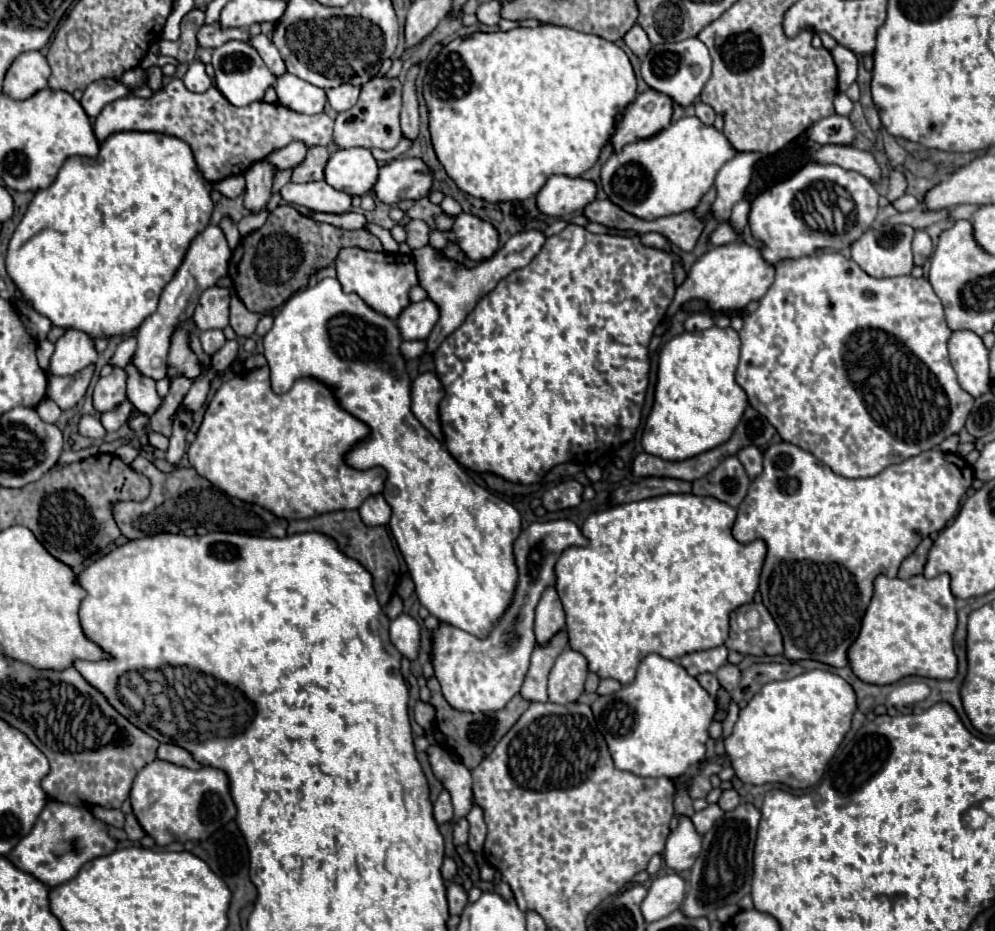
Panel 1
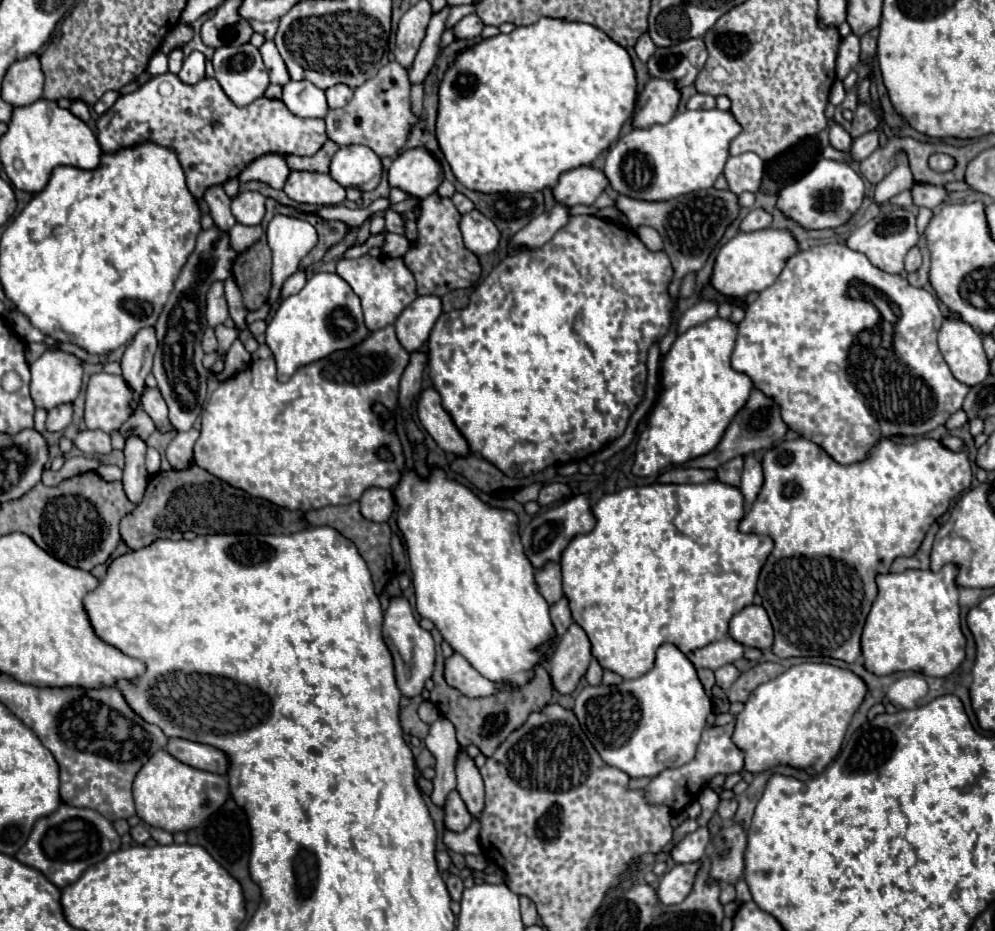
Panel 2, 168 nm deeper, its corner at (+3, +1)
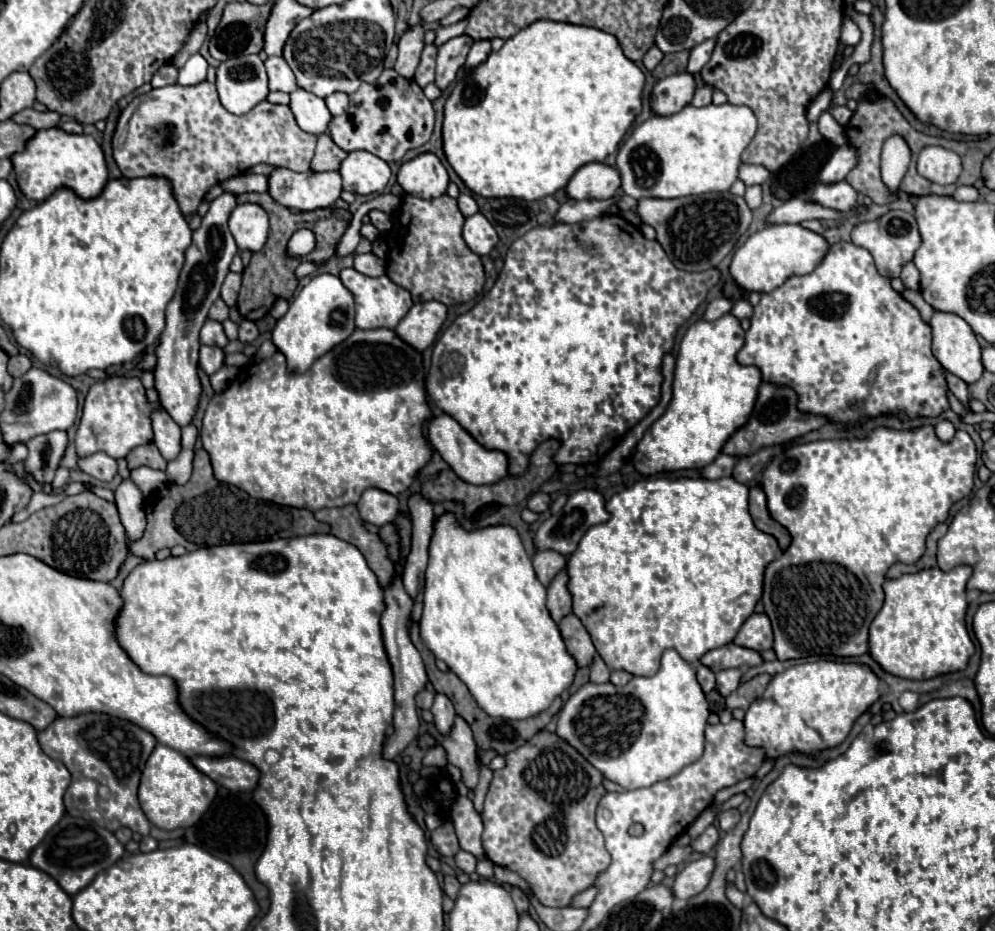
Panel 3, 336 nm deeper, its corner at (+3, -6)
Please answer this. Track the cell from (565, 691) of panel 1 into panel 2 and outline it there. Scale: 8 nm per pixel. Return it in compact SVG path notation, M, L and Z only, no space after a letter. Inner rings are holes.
M573 622L563 634L549 662L555 690L563 694L571 694L577 682L581 680L581 676L587 672L589 662L591 662L591 642L585 630Z

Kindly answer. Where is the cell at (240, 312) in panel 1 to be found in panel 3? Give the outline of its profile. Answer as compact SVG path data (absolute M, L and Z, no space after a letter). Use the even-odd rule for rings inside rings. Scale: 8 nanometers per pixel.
M297 229L287 243L287 257L305 257L315 249L315 235L309 229Z

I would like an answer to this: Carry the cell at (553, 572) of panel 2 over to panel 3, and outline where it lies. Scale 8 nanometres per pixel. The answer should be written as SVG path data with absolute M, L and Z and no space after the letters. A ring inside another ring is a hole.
M539 551L533 557L535 575L545 587L551 585L551 581L565 569L565 565L567 565L567 559L555 551Z

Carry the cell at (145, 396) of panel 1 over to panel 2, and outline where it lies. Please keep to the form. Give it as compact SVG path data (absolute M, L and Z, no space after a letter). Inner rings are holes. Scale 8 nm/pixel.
M149 388L143 394L141 402L143 402L145 412L151 416L151 420L155 422L155 428L159 432L171 432L173 430L173 426L169 422L169 416L167 416L167 404L165 404L165 400L163 400L163 396L157 388Z

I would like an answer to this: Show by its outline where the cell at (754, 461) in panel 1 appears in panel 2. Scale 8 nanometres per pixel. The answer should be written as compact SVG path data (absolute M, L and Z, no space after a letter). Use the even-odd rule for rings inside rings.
M745 456L745 468L743 468L743 478L741 478L741 492L751 506L763 486L763 470L761 464L753 456Z

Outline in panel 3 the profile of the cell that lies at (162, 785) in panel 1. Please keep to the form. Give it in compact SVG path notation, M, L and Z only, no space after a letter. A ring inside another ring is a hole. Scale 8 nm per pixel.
M167 745L155 747L143 769L139 785L139 805L151 825L165 831L193 827L209 809L215 795L217 785L211 779L207 779L207 775L197 771L183 753Z

